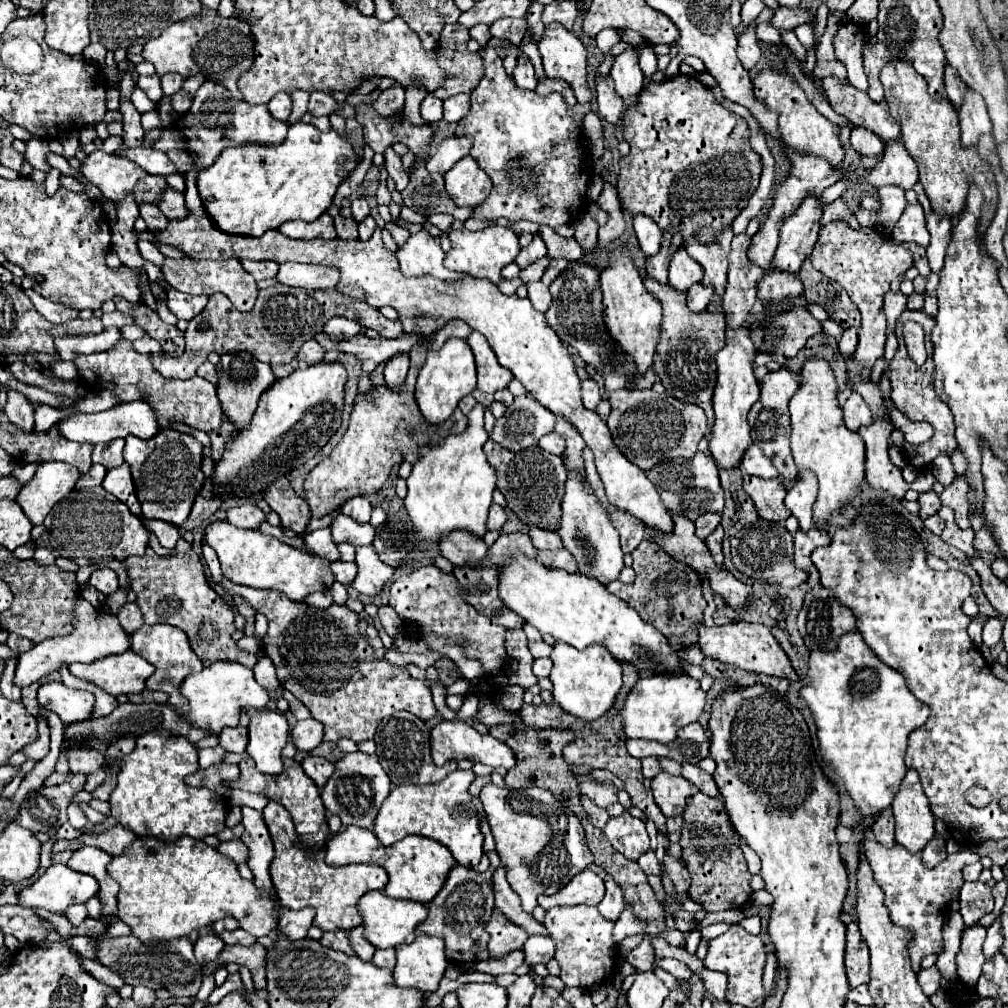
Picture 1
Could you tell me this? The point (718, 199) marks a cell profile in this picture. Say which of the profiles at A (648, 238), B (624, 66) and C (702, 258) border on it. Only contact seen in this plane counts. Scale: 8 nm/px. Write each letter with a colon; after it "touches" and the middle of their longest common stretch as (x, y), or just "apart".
A: touches (652, 220)
B: touches (638, 95)
C: touches (703, 242)

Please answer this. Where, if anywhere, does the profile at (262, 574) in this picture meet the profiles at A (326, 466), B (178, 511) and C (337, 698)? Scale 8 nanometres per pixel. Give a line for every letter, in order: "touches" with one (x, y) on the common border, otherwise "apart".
A: apart
B: apart
C: touches (246, 585)

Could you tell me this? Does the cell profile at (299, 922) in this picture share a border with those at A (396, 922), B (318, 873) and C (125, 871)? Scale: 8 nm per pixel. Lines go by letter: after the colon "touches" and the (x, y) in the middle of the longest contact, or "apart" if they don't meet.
A: apart
B: touches (303, 908)
C: touches (278, 919)

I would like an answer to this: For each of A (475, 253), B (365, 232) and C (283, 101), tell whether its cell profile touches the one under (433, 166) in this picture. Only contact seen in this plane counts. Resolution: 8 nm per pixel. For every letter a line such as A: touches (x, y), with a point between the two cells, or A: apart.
A: apart
B: apart
C: apart

